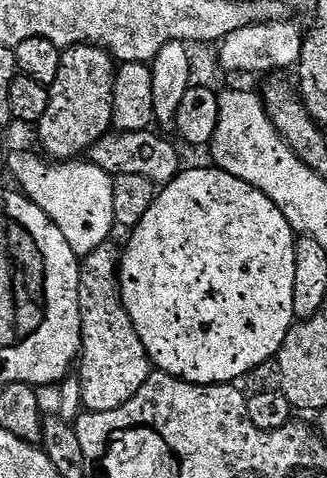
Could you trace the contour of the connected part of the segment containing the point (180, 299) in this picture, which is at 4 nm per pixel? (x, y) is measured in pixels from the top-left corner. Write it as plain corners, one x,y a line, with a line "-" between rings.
181,169
179,176
157,193
146,216
142,216
137,226
131,227
132,239
129,240
128,247
123,247
120,255
120,291
123,294
124,307
130,312
130,318
138,328
138,336
142,336
142,344
153,367
159,373
203,386
235,383
246,372
250,372
250,368
258,368
258,364
273,361
280,353
290,328
297,321
294,312
294,270
298,237
296,231
292,229
286,216
282,216
282,212
258,188
246,184
246,180
238,180
238,176
230,176
225,170
211,169

